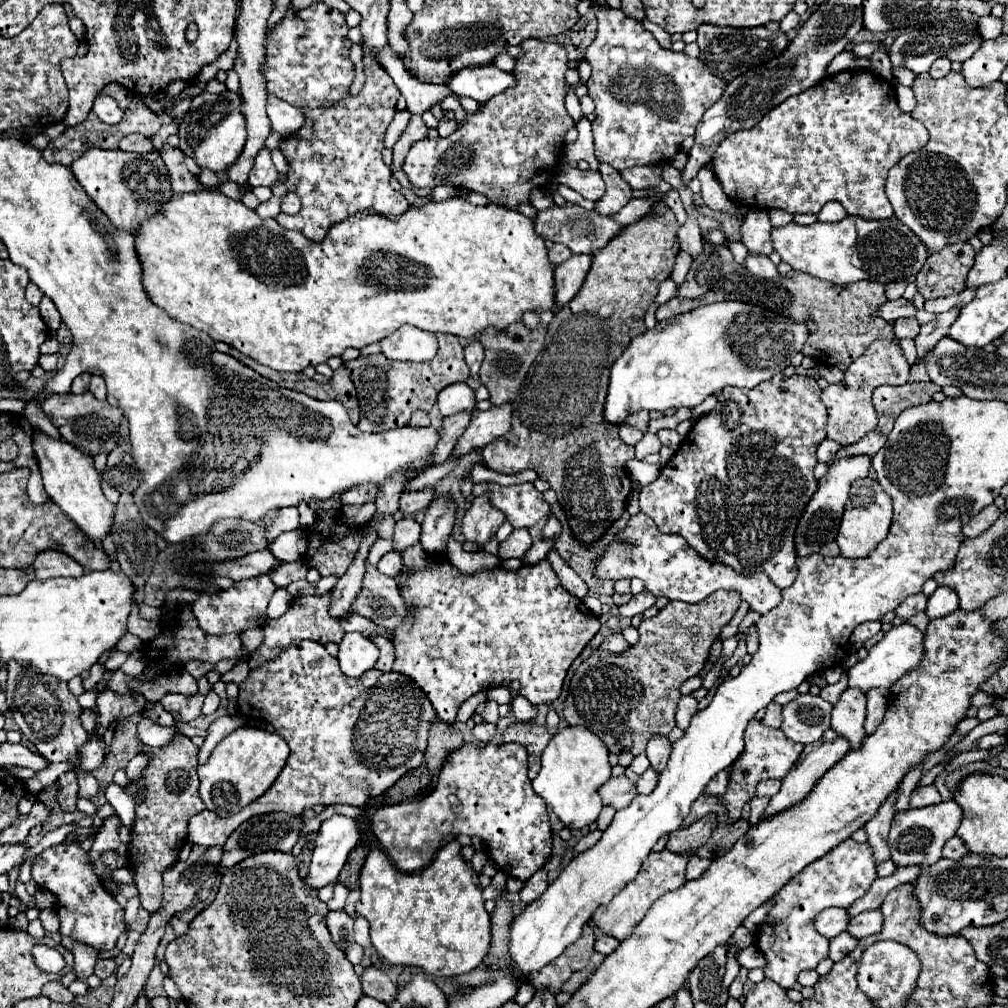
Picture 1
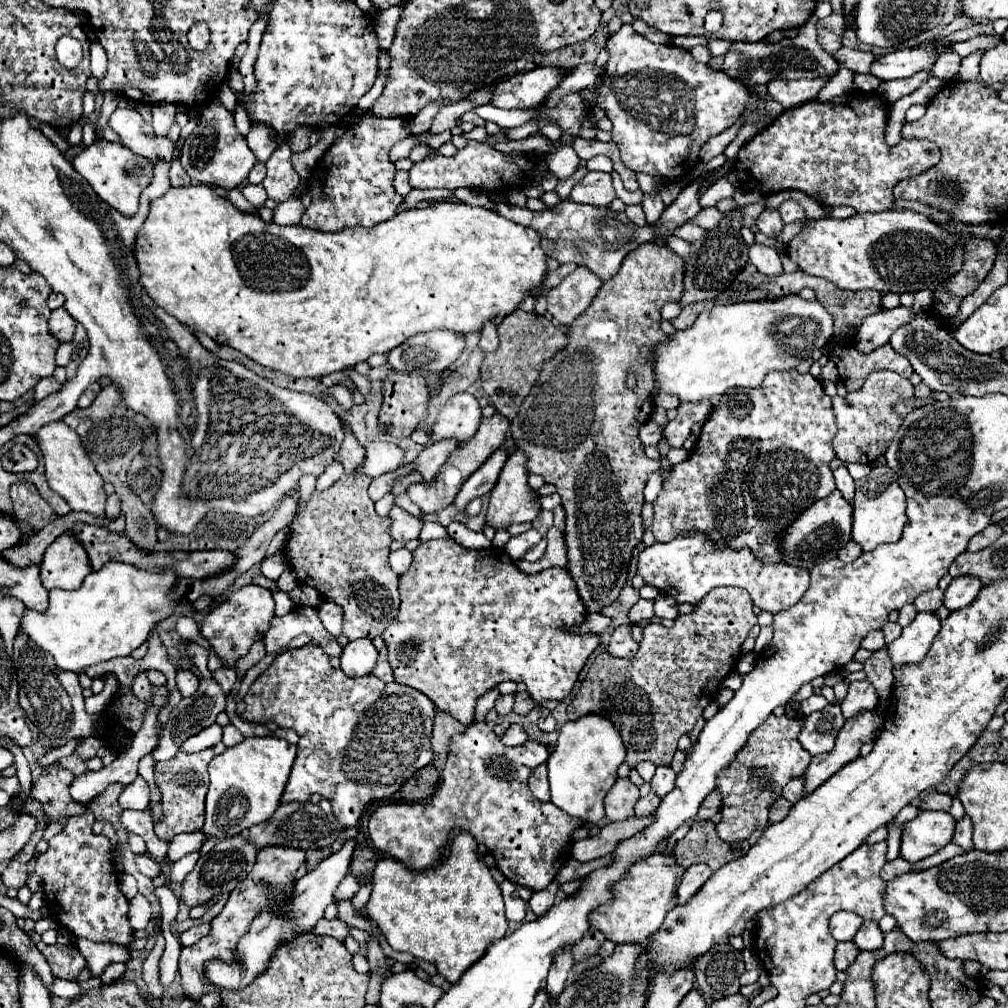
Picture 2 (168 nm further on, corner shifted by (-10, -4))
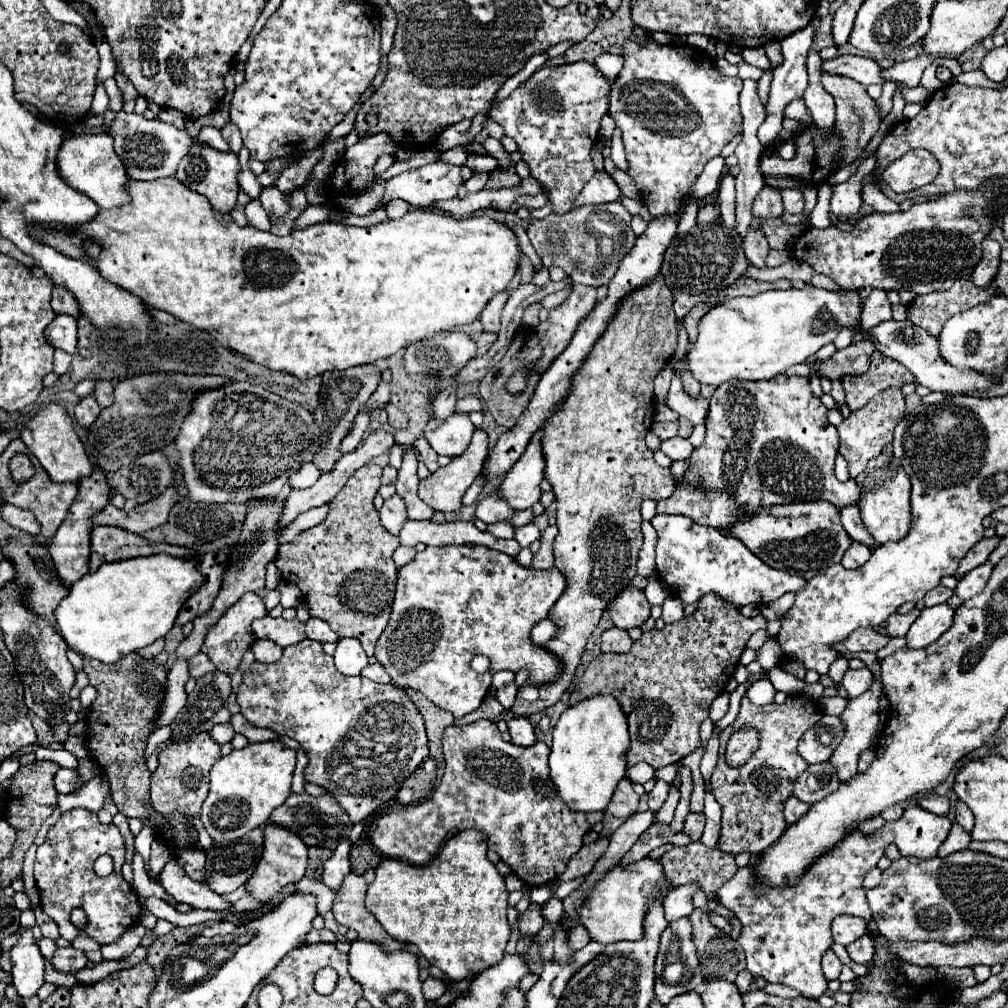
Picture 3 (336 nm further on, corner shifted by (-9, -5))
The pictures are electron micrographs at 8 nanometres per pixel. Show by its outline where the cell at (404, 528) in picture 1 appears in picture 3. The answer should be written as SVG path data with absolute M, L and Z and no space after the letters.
M398 494L384 500L384 506L380 508L380 522L392 536L400 534L406 520L408 520L406 506L404 506L404 500Z

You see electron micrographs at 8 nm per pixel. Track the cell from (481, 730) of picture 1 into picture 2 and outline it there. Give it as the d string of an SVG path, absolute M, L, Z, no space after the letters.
M511 725L501 741L503 745L523 745L527 741L527 731L521 725Z

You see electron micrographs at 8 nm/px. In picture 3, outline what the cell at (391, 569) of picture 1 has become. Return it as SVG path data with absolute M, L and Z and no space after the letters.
M398 546L398 550L394 552L394 562L398 568L402 568L404 564L412 562L416 556L416 548L406 548L406 546Z

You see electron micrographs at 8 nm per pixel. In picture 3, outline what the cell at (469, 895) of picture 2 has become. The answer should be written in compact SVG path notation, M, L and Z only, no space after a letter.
M462 830L452 836L442 846L438 856L426 866L410 866L408 862L390 858L382 860L376 868L376 878L368 886L366 894L366 908L376 916L384 930L398 942L418 946L420 954L432 966L448 974L454 982L460 982L470 974L478 974L486 970L486 966L494 966L494 962L502 958L506 942L510 938L510 926L506 920L508 892L504 878L486 858L486 850L486 834L480 830Z

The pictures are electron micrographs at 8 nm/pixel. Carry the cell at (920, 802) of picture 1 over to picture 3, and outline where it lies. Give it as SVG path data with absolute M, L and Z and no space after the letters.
M928 794L928 796L922 796L918 800L918 804L928 810L928 812L934 812L934 814L948 814L950 810L950 802L946 796L938 796L938 794Z

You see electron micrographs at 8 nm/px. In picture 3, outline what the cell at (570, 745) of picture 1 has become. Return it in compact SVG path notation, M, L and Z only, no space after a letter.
M594 696L586 702L580 702L578 706L570 706L560 720L554 726L554 742L550 752L550 778L556 786L558 796L564 800L564 804L574 812L602 812L606 810L616 784L626 776L626 752L630 746L628 738L628 726L626 716L622 714L622 708L614 698L610 696Z

